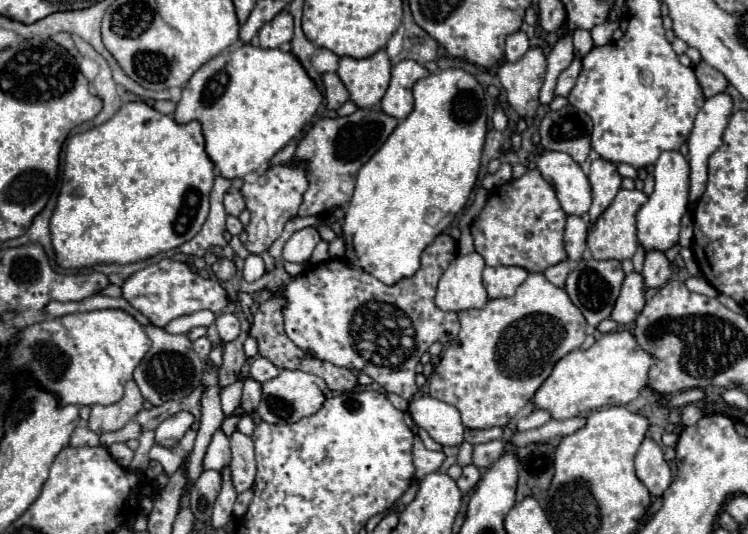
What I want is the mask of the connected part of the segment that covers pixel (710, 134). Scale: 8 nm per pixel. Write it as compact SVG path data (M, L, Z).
M722 92L722 94L716 94L716 96L708 98L704 102L704 106L700 108L696 120L694 120L694 128L692 128L692 134L688 138L688 164L690 164L690 190L688 190L688 200L690 206L697 204L700 196L704 194L706 180L708 180L708 158L722 144L722 134L724 134L724 128L728 126L728 118L732 114L730 110L732 110L732 98L726 92Z

